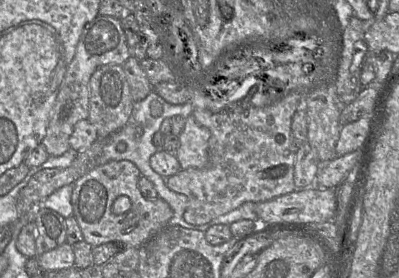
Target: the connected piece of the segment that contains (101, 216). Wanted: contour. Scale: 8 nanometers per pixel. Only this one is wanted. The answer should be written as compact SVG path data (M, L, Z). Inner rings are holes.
M110 161L89 171L75 181L71 195L73 216L82 231L83 239L95 247L108 242L117 242L125 247L139 248L155 236L173 216L169 204L163 199L147 200L141 194L138 180L141 173L131 161ZM119 196L126 196L131 202L128 212L115 215L112 212L114 201Z

